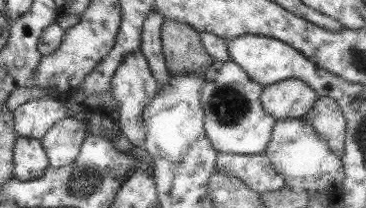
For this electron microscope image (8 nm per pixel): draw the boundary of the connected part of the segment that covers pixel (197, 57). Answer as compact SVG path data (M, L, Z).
M166 19L161 27L161 42L169 74L205 74L213 57L206 51L201 35L186 23Z

